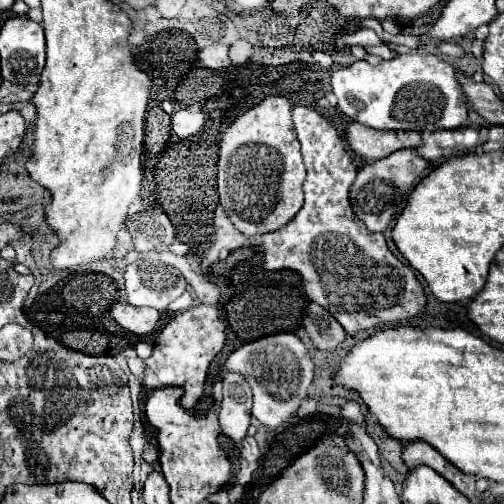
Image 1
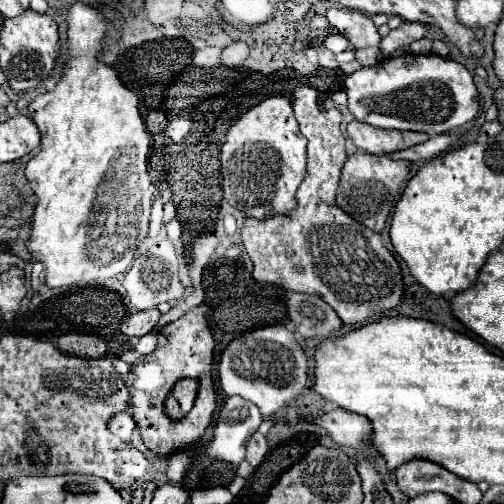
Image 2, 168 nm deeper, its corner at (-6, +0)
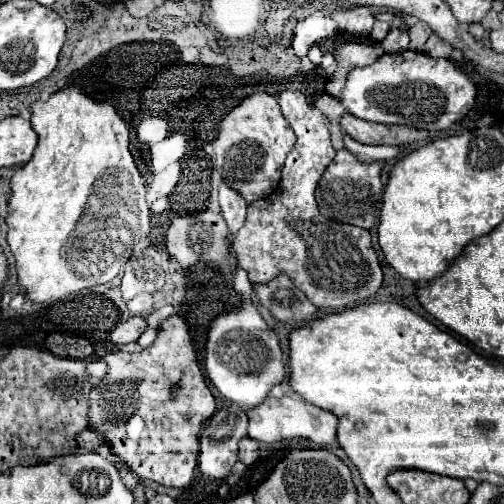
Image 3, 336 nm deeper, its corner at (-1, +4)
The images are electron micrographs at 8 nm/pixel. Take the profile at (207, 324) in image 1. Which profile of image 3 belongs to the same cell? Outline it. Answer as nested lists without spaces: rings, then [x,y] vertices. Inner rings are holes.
[[[170,316],[160,324],[158,338],[152,346],[140,352],[110,352],[106,358],[108,374],[90,394],[90,426],[100,428],[108,442],[116,448],[116,454],[142,478],[152,478],[164,486],[184,489],[194,478],[198,452],[200,452],[200,430],[204,422],[214,414],[216,400],[206,384],[204,372],[198,364],[198,352],[190,334],[188,322],[182,316]],[[178,386],[176,394],[170,396],[170,388]],[[134,412],[134,414],[132,414]]]

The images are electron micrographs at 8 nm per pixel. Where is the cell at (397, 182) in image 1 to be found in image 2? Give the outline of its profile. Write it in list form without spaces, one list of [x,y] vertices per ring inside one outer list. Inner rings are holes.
[[[355,152],[347,158],[343,166],[339,192],[335,200],[339,208],[343,208],[343,212],[347,212],[353,220],[371,228],[373,232],[381,232],[401,196],[401,190],[405,188],[407,176],[409,176],[409,162],[405,160],[391,160],[391,158],[387,160],[387,156]]]

